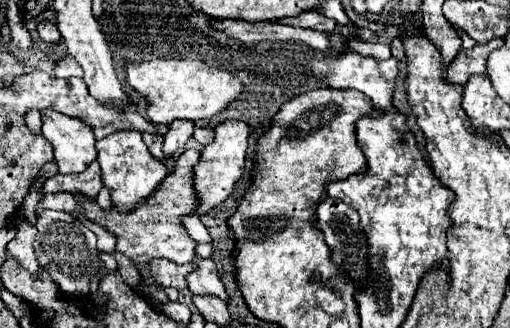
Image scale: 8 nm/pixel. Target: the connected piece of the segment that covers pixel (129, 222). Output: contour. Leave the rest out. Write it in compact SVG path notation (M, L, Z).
M196 149L184 151L176 163L172 173L156 187L156 191L144 199L138 207L132 211L118 211L118 207L102 209L94 199L88 199L84 195L76 195L80 213L92 221L108 229L116 237L116 251L124 253L134 263L148 263L152 259L168 259L172 263L190 263L194 259L194 247L196 241L186 233L182 225L182 217L192 213L196 207L194 201L194 163L198 163L200 153Z

